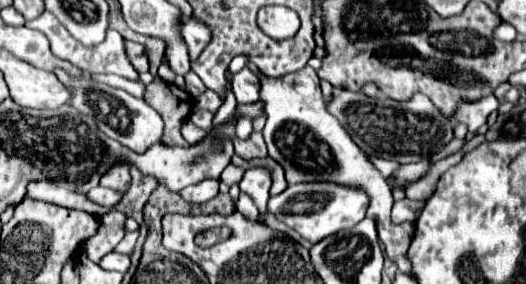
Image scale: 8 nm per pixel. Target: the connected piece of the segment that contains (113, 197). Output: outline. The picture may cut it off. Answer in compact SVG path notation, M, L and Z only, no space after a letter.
M101 186L93 188L93 190L87 194L89 200L93 200L93 202L97 202L97 204L101 204L101 206L113 206L113 204L117 204L117 202L121 200L121 196L123 196L123 194L113 192L113 190L109 190L109 188L101 188Z

